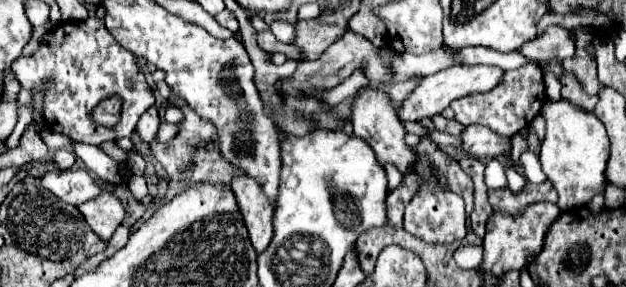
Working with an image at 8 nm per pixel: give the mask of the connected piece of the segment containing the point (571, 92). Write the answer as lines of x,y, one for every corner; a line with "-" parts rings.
563,74
560,77
562,84
561,97
568,99
573,104
577,104
583,110
593,110
593,106
597,104
597,96
585,96
581,85
577,82
573,74

